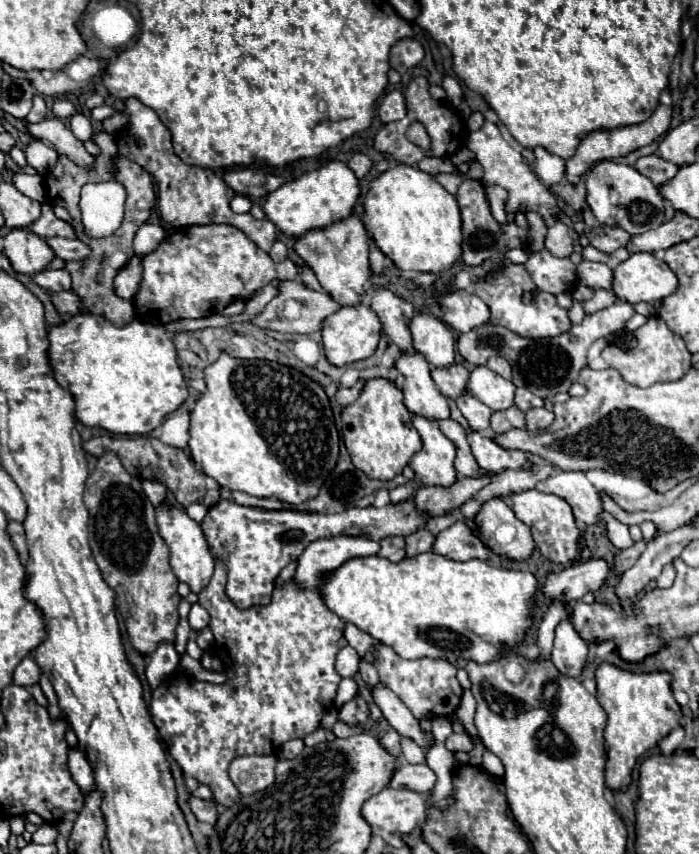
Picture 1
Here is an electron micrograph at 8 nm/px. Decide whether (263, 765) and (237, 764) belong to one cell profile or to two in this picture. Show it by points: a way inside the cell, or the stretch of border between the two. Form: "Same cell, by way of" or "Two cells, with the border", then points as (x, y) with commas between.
Same cell, by way of (250, 760)

